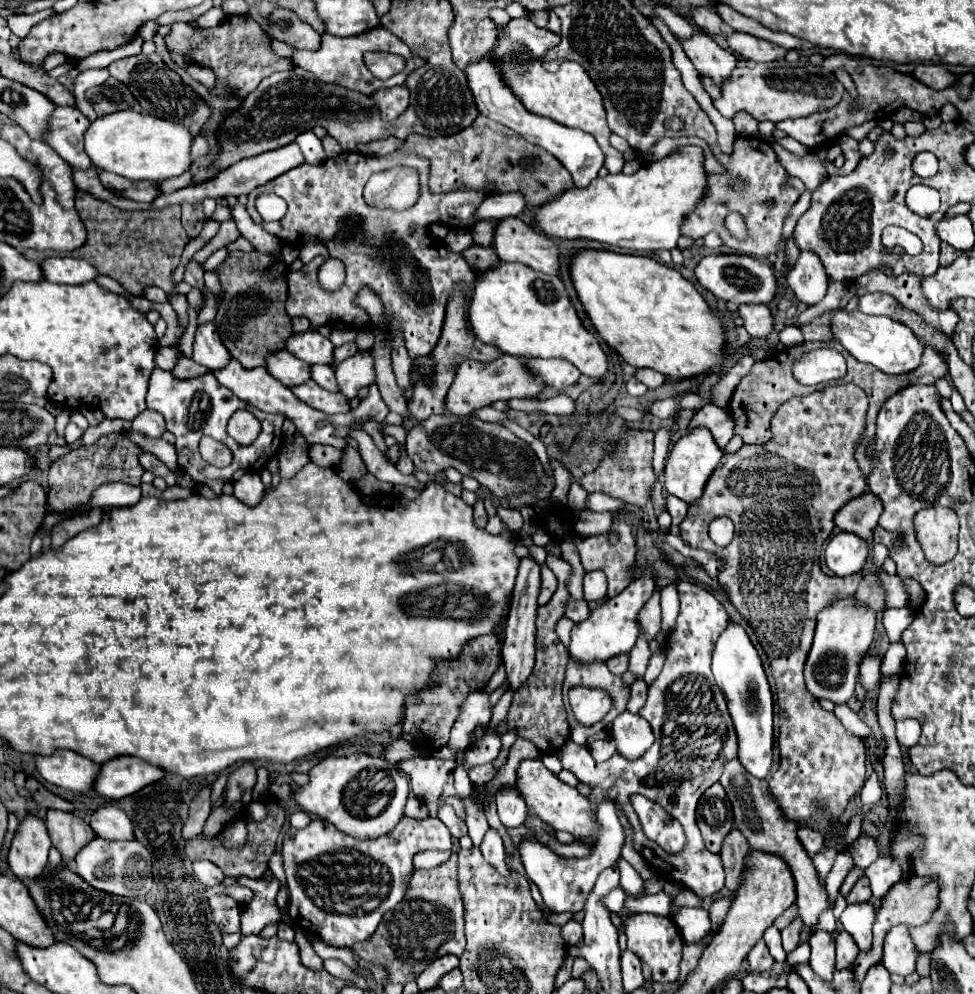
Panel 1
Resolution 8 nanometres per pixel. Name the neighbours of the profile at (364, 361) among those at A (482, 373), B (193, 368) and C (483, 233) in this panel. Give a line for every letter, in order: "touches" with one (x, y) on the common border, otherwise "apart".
A: apart
B: apart
C: apart

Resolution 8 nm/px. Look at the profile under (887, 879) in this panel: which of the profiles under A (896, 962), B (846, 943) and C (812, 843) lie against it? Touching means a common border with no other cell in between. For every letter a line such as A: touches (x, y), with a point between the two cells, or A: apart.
A: apart
B: apart
C: apart

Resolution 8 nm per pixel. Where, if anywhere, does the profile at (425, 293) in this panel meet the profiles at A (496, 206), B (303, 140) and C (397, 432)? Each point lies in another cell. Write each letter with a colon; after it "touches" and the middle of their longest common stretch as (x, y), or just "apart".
A: touches (477, 206)
B: touches (315, 164)
C: apart

